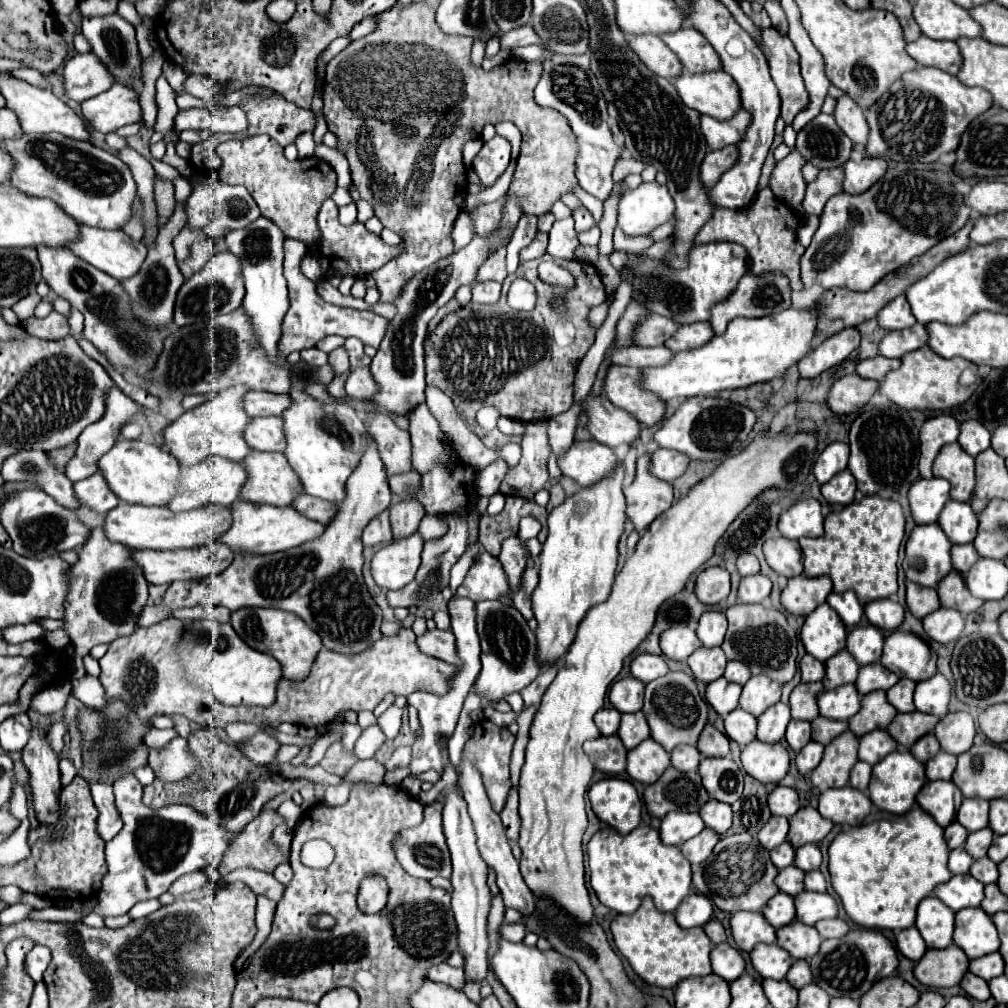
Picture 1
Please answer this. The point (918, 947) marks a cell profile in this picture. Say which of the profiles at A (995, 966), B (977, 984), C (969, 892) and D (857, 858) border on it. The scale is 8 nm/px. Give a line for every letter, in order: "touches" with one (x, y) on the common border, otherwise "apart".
A: apart
B: apart
C: apart
D: touches (905, 928)

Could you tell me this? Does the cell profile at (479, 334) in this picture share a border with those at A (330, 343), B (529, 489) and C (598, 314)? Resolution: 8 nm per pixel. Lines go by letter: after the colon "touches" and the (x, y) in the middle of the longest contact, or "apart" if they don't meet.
A: apart
B: touches (537, 420)
C: touches (588, 314)

